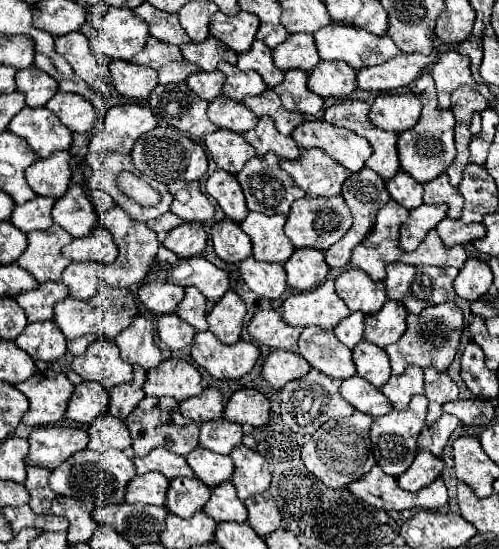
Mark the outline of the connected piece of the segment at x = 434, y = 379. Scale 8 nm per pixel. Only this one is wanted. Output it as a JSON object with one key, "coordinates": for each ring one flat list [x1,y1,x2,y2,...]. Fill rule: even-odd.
{"coordinates":[[436,368,424,370,426,382,426,398,428,398,428,416,426,424,434,424,442,416,442,404,450,400,458,400,458,386,446,372,438,372]]}

